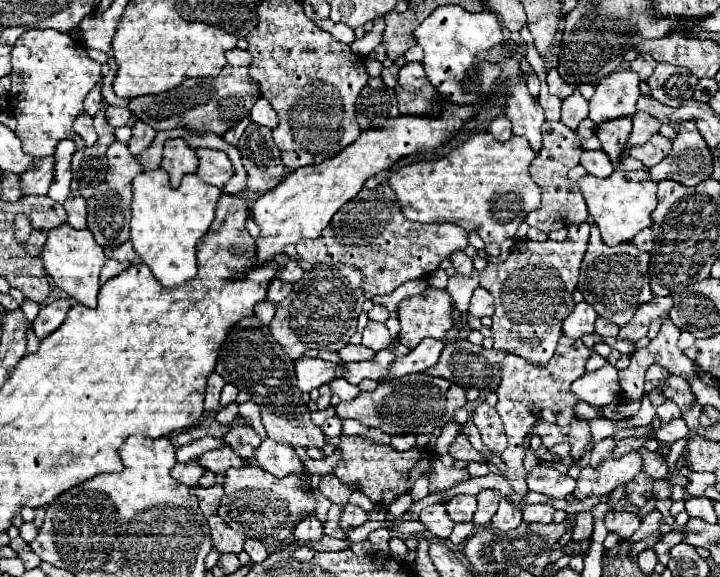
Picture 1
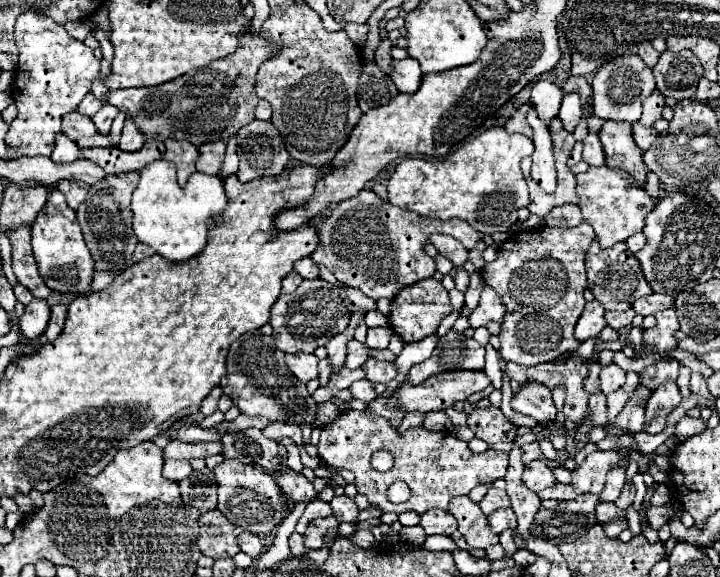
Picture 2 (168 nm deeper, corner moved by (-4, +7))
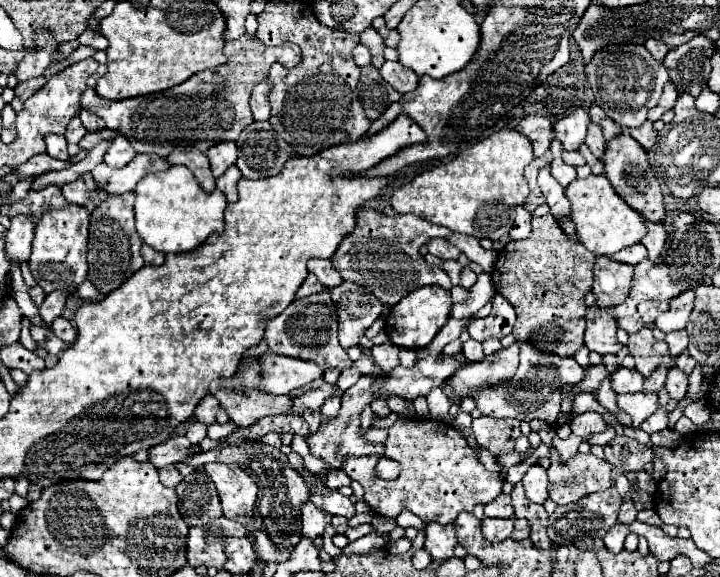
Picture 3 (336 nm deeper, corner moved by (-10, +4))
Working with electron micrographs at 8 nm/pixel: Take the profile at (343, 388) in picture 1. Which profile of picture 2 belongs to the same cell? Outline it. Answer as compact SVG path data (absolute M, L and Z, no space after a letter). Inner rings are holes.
M366 379L352 383L352 385L350 385L350 393L352 393L354 399L360 399L360 401L364 401L364 403L370 403L370 401L376 399L376 391L372 389L370 381L366 381Z

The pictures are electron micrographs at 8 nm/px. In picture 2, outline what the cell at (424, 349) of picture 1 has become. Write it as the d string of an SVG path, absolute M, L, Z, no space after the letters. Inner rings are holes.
M368 359L364 363L366 367L366 379L370 381L378 381L378 383L390 383L396 375L398 375L398 369L392 361L376 361L376 359Z

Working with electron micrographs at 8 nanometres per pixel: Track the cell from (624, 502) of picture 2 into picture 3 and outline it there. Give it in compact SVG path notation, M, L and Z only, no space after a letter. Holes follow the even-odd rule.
M628 500L628 502L624 502L622 508L620 508L618 522L620 522L620 524L630 524L630 522L636 520L636 514L638 514L638 512L636 512L636 508L634 508L634 502Z

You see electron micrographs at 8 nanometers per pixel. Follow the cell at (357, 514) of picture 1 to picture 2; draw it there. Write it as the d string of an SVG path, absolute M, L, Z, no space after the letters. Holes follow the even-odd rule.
M340 495L340 497L334 497L330 501L332 505L332 513L338 521L350 521L350 523L356 523L358 521L358 507L352 499L348 499L346 495Z

